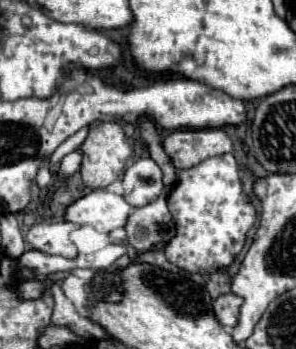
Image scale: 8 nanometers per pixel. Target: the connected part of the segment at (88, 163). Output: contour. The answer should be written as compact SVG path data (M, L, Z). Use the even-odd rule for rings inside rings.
M94 121L94 123L90 123L88 137L78 147L78 151L82 151L80 175L82 175L84 185L90 189L102 189L102 187L108 187L114 179L118 179L124 173L124 167L126 167L126 161L132 153L132 147L128 145L126 133L120 127L120 123L116 123L116 121Z

